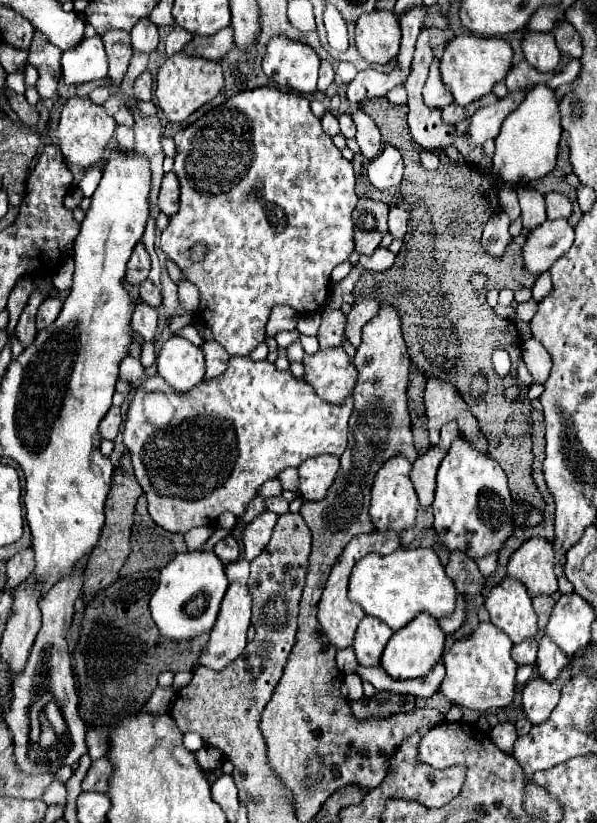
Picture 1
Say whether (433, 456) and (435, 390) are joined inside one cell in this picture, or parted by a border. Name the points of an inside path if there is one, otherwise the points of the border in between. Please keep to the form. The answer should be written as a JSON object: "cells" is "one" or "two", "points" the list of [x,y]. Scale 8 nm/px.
{"cells":"two","points":[[431,446],[438,444],[439,432],[441,432],[441,428],[450,421],[455,421],[455,424],[457,424],[459,429],[459,434]]}

